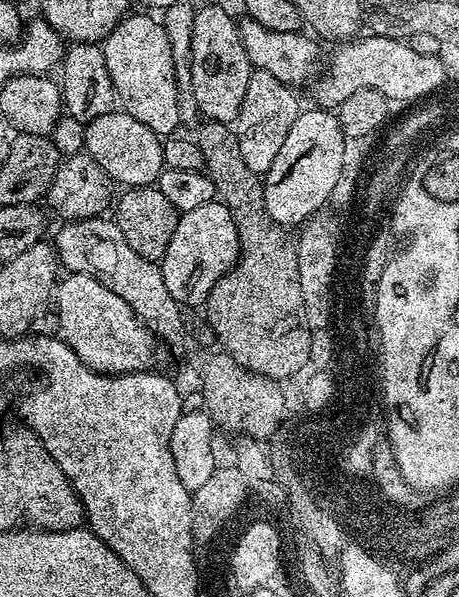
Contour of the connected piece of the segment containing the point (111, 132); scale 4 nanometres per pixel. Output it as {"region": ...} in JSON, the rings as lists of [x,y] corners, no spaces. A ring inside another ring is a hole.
{"region":[[[114,109],[110,113],[102,113],[102,117],[94,117],[94,121],[85,123],[84,128],[86,129],[84,151],[90,157],[94,157],[94,161],[98,161],[102,169],[106,169],[113,184],[120,186],[121,183],[121,188],[124,189],[150,187],[155,184],[157,177],[165,168],[162,157],[164,144],[161,136],[146,129],[142,121],[130,117],[130,113],[122,109]]]}

